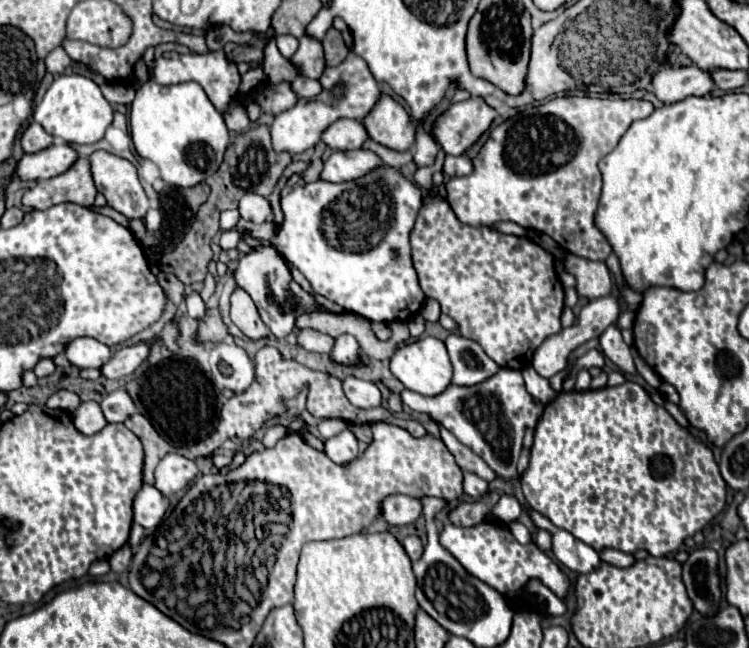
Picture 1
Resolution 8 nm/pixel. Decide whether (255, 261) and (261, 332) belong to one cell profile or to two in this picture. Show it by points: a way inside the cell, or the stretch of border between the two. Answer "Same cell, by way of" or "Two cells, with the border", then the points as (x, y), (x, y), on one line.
Two cells, with the border (237, 287), (249, 292), (251, 299), (256, 304), (259, 315), (262, 317), (262, 322), (269, 328), (269, 333)

